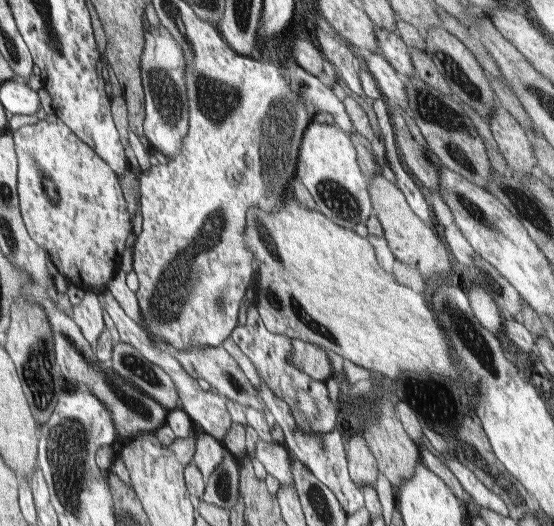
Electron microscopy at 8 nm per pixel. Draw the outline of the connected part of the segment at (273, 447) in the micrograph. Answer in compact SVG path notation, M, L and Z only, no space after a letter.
M260 439L253 450L256 460L260 461L266 473L272 475L280 484L288 483L293 486L292 474L290 471L291 454L286 448L280 446L277 442L269 444Z

